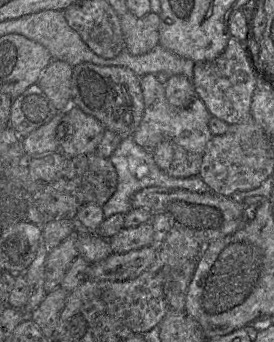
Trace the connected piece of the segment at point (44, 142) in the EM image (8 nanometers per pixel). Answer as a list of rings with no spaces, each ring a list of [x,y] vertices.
[[[58,112],[48,123],[22,139],[27,158],[59,151],[60,143],[56,138],[56,130],[62,121],[63,114],[63,112]]]

